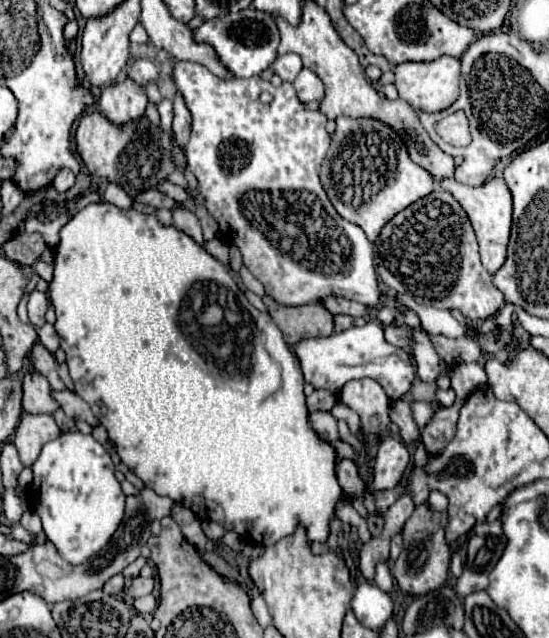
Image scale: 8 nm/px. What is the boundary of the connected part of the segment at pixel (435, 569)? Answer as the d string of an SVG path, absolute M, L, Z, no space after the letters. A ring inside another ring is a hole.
M422 504L412 512L410 520L404 524L404 530L402 530L404 550L392 568L392 574L404 592L420 596L420 594L428 594L432 590L438 590L446 582L448 566L450 566L450 548L444 538L446 522L448 522L446 512L434 514L428 508L428 504Z

